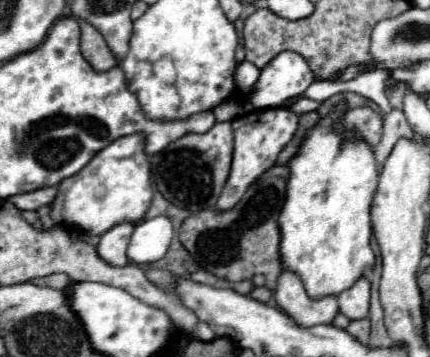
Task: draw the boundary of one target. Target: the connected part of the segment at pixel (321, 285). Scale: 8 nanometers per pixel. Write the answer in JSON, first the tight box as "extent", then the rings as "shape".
{"extent":[280,103,378,297],"shape":[[[338,103],[328,115],[320,117],[318,123],[306,131],[298,151],[288,161],[288,183],[286,201],[280,213],[280,259],[282,267],[300,275],[306,293],[310,297],[338,295],[356,283],[356,277],[364,275],[366,267],[374,265],[374,253],[370,247],[372,223],[370,203],[378,181],[378,167],[374,151],[358,131],[336,133],[342,117],[346,115],[348,103]]]}

